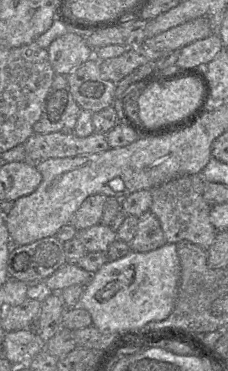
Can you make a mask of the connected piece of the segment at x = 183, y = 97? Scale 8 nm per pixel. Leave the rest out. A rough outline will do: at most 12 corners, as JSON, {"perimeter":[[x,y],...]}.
{"perimeter":[[193,77],[153,85],[140,118],[158,128],[190,117],[202,97]]}

